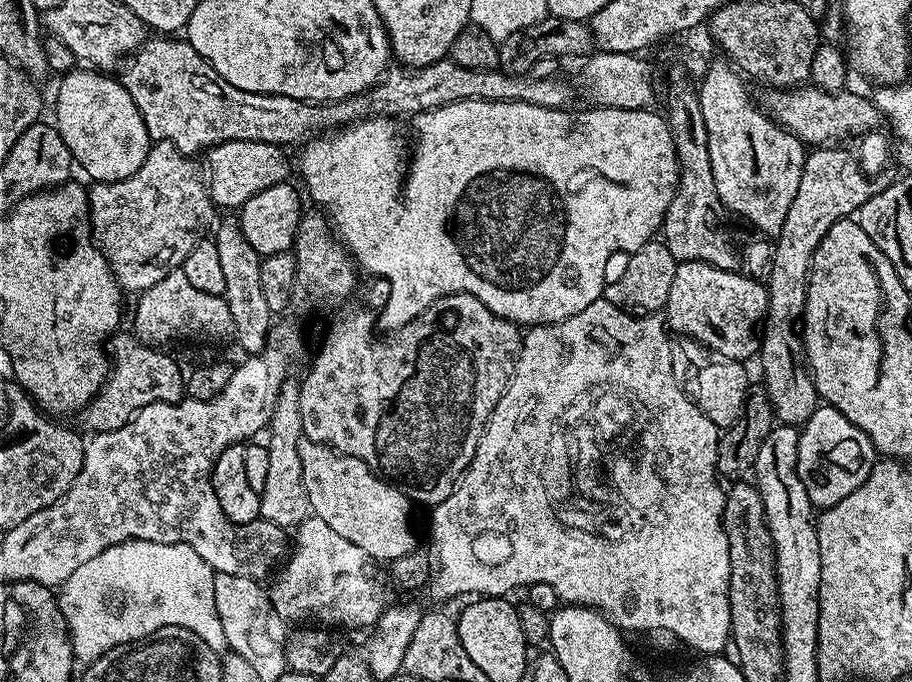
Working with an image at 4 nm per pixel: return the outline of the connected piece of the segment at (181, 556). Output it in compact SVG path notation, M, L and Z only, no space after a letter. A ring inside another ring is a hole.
M127 540L121 544L94 554L90 562L82 562L70 578L58 588L60 613L68 627L72 640L72 655L81 665L93 664L98 657L114 646L152 636L166 626L182 626L210 646L218 654L229 651L226 634L222 630L222 618L218 618L218 606L214 606L214 578L216 573L200 558L189 544L163 544L149 540Z

